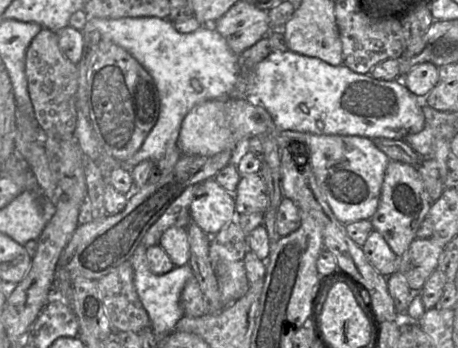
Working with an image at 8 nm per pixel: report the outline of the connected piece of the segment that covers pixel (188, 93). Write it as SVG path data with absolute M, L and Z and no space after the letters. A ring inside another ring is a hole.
M122 17L118 19L89 18L89 23L98 30L101 37L108 38L128 51L151 75L160 98L159 117L146 137L141 148L127 161L121 163L108 155L98 142L88 116L78 112L74 135L87 158L98 165L111 169L122 166L131 170L143 161L157 162L168 149L177 145L181 124L185 116L198 104L222 97L255 100L271 115L280 131L296 131L314 135L360 136L371 140L386 138L404 140L407 135L423 130L425 118L421 98L411 93L398 80L385 81L370 74L352 71L344 64L330 65L319 58L295 53L291 50L271 51L270 54L249 71L242 71L239 56L234 54L225 39L212 27L201 26L191 33L179 33L174 23L158 17Z

